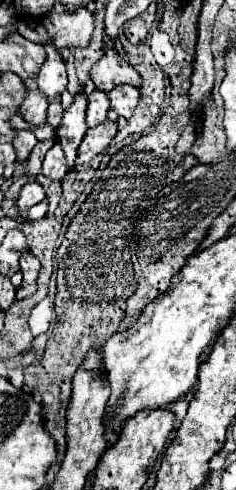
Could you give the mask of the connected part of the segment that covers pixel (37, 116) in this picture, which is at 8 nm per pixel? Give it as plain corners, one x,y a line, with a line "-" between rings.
28,86
28,98
24,100
24,106
20,110
24,120
32,126
44,126
46,110
48,110
48,100
40,98
40,92
34,86

